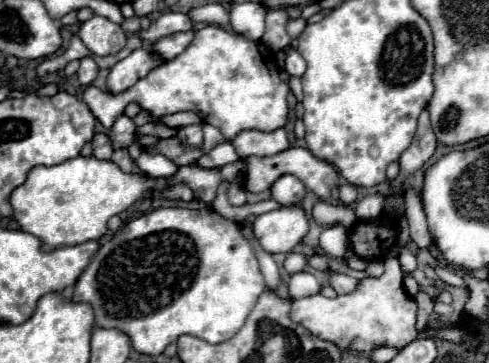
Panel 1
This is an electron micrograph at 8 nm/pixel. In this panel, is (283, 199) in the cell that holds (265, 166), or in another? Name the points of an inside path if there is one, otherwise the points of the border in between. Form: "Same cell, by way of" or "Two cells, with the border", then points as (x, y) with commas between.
Two cells, with the border (269, 193), (272, 185), (285, 174), (298, 177), (307, 187), (308, 191)

